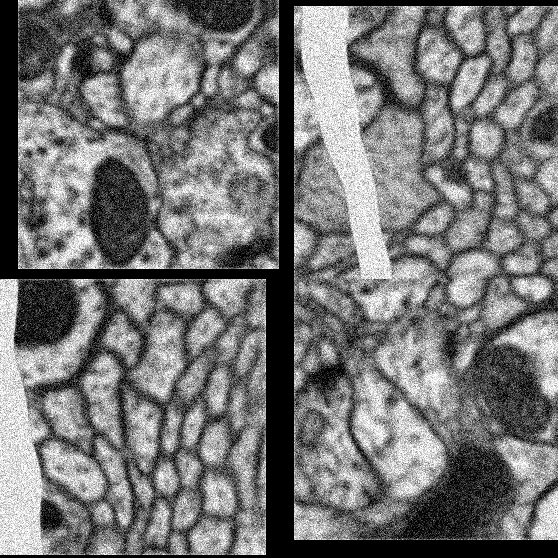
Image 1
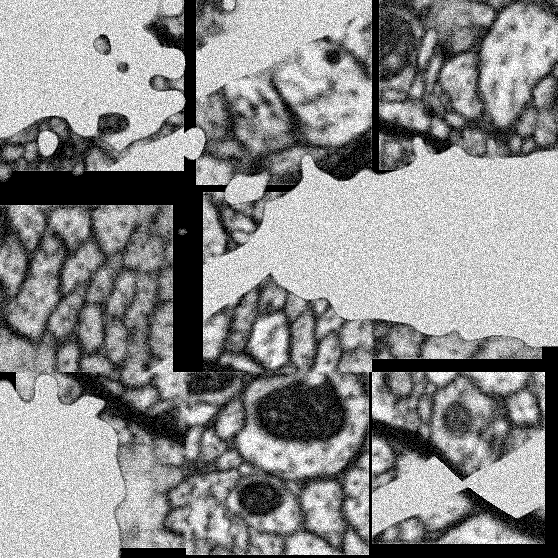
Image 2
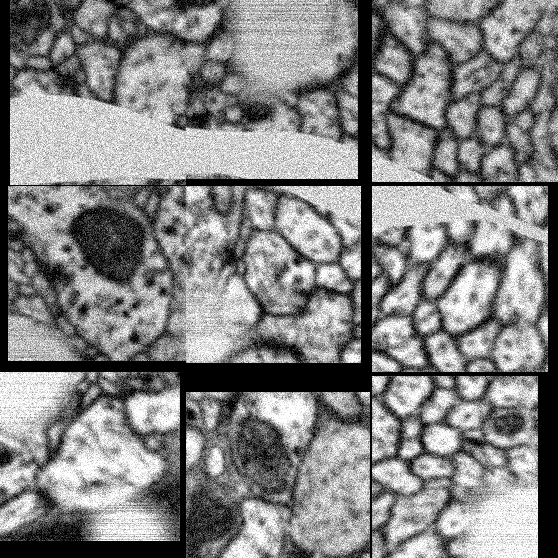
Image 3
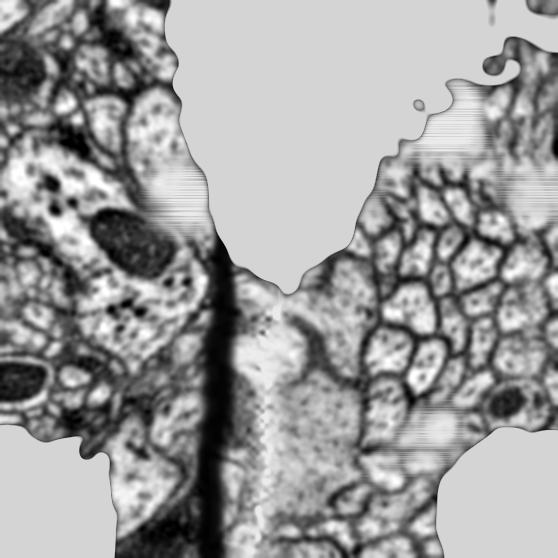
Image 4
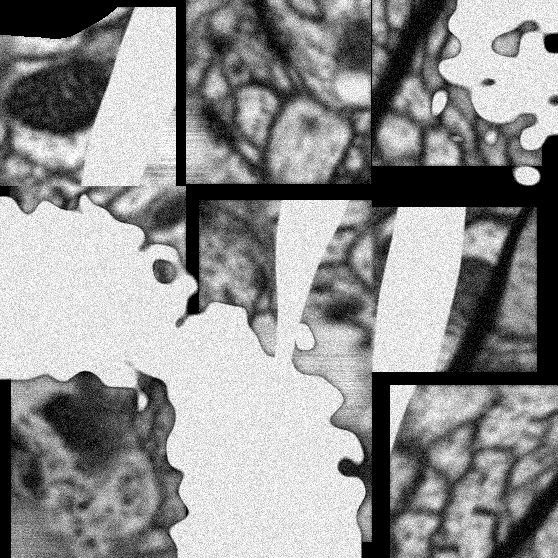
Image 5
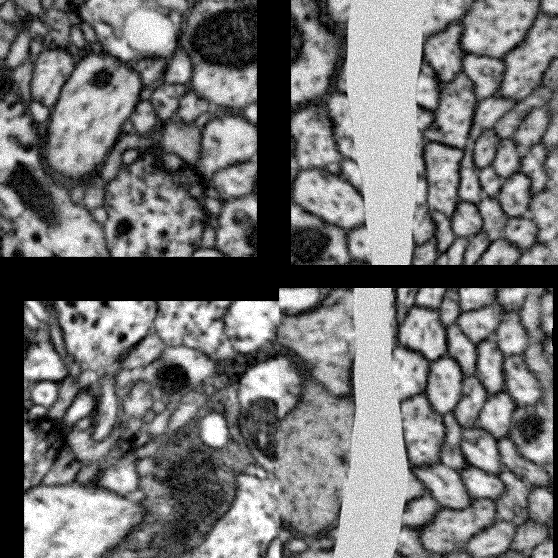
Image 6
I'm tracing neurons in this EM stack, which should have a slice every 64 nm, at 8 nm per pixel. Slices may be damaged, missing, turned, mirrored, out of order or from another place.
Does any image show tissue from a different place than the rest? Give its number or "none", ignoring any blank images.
none

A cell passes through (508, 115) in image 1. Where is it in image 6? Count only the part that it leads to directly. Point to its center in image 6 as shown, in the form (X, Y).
(494, 421)

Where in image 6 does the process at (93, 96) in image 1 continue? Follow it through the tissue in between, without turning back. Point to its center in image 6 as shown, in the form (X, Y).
(50, 71)

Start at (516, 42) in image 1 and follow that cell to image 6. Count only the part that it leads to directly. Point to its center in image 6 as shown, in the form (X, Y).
(490, 371)

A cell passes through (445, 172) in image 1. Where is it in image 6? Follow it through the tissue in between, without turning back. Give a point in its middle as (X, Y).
(444, 483)

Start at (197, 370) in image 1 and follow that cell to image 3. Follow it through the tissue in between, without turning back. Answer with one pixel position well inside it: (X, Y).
(460, 117)

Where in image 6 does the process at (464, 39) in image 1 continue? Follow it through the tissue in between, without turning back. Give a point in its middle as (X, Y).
(420, 328)

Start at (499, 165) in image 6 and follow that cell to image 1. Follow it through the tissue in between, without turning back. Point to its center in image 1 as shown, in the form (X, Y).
(220, 380)

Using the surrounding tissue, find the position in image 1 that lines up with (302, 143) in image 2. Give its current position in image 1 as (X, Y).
(374, 501)

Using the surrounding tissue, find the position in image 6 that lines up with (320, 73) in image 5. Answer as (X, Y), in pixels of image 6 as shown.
(110, 19)

